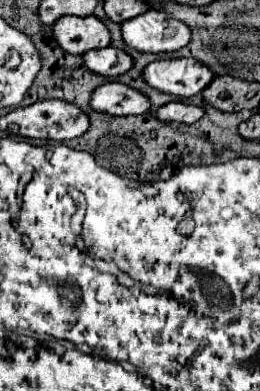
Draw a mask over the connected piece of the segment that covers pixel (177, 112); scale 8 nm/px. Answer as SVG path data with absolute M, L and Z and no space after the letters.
M168 102L154 112L154 118L160 122L178 122L178 124L194 124L204 116L200 106L190 106L182 102Z

